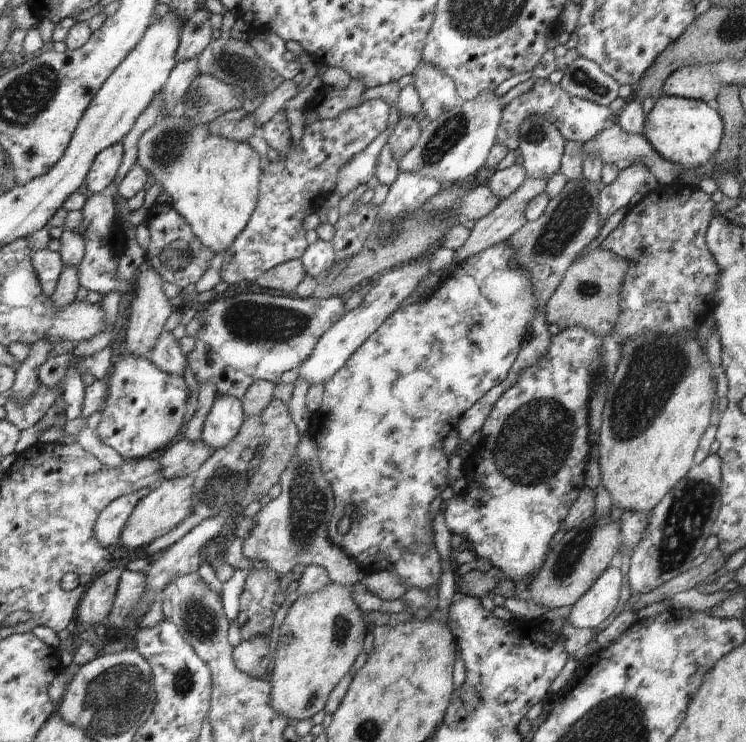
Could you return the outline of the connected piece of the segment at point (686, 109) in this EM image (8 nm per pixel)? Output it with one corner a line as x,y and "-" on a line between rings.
659,96
649,114
645,116
643,136
665,160
675,162
681,168
701,168
719,150
723,136
723,120
719,118
717,110
711,110
707,106
707,102

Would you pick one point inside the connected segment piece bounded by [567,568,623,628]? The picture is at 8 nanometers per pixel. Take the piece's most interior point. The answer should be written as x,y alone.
599,601

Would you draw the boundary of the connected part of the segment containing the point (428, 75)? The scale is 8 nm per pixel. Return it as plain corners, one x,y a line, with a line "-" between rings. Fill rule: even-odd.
419,62
415,68
413,88
421,98
421,108
429,120
439,118
441,114
457,108
463,100
457,96
457,86
441,68
427,62

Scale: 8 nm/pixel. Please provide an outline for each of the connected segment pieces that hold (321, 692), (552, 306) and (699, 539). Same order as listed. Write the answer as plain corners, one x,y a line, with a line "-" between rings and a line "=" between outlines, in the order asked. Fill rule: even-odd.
331,582
323,590
315,594
305,594
299,596
297,602
289,608
289,614
281,626
279,632
279,646
275,650
275,668
273,668
273,678
271,684
273,688
273,706
279,714
287,716
295,722
307,720
315,716
317,712
325,710
329,704
329,698
333,696
333,690
345,680
345,676
351,672
357,656
365,648
365,638
367,638
367,620
361,614
357,602
353,600
351,588
=
591,250
583,258
577,258
561,278
557,290
551,294
547,306
545,306
545,322
555,324
563,330
569,328
585,328
595,336
609,336
617,324
619,318
619,300
621,300
621,288
625,282
627,272
627,260
619,258
613,252
607,250
=
711,454
701,464
693,466
685,474
685,478
681,478
675,484
675,488
669,490
669,494
665,494
663,500
651,510
647,530
645,530
641,542
631,552
631,564
629,564
629,572
627,572
627,582
629,582
631,592
633,594
653,592
659,586
673,580
675,576
681,576
687,570
691,570
695,556
701,554
705,540
711,536
711,528
719,514
719,508
721,508
721,458
719,458
719,454

